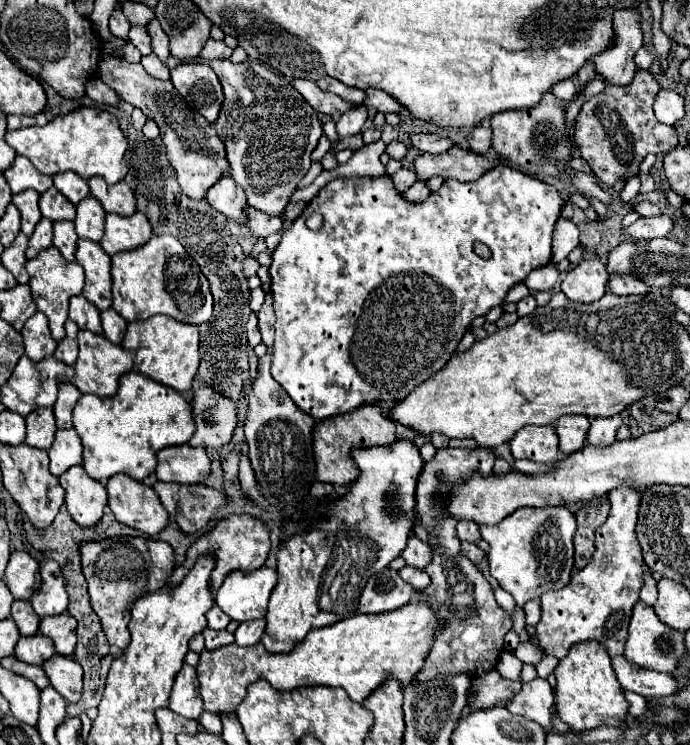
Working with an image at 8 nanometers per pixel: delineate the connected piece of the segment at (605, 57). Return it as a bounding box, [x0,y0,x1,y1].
[593,8,643,86]

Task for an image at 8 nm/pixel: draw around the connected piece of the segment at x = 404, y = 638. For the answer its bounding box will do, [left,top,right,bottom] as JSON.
[197,592,441,714]

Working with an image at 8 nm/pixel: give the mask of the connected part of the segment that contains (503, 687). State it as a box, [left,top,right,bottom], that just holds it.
[469,668,521,710]

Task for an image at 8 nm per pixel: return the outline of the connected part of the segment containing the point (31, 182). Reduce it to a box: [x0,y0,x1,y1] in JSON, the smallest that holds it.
[5,156,53,194]

